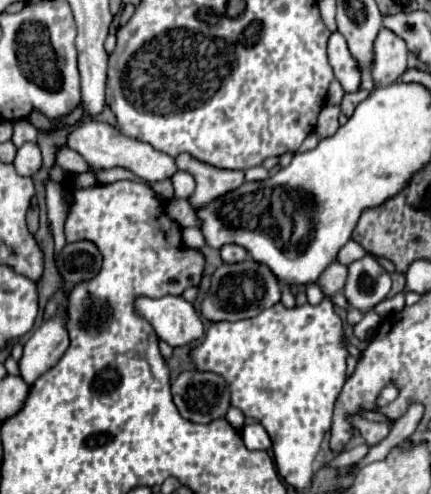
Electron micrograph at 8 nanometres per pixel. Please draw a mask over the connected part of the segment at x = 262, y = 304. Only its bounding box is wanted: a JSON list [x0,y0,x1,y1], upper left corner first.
[200,259,280,321]

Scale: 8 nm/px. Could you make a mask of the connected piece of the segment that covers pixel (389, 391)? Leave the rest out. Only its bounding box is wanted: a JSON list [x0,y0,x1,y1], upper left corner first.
[376,383,398,409]

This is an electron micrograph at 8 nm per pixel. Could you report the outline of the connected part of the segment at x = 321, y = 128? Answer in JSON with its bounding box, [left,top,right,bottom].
[316,105,340,139]

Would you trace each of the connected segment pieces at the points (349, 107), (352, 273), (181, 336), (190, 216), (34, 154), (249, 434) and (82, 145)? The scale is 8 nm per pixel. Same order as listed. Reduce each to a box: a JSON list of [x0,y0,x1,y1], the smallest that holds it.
[[340,89,370,117],[344,255,390,313],[136,297,204,347],[166,197,200,227],[14,143,42,177],[242,423,272,449],[68,119,178,189]]

